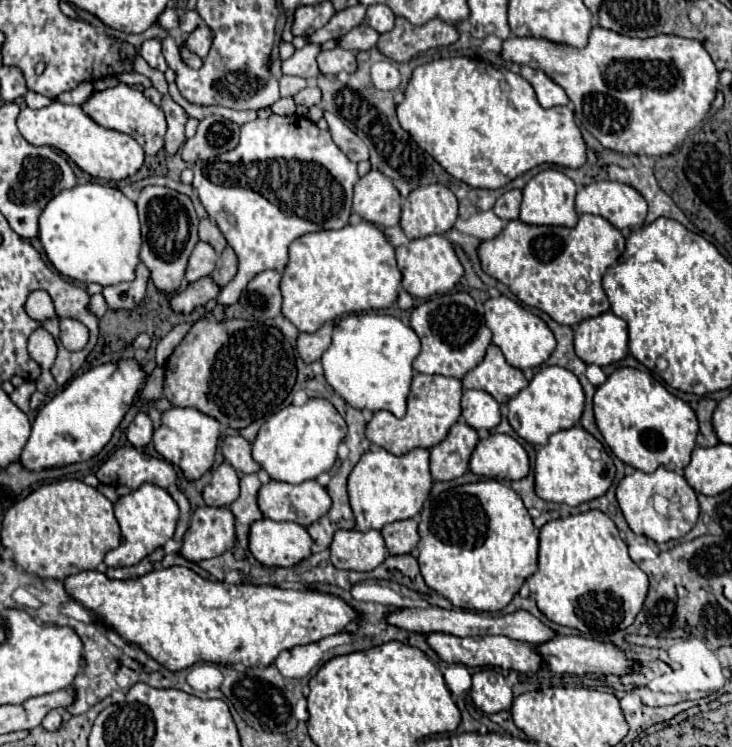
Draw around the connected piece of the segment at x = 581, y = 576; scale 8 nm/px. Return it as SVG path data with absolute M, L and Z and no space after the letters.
M601 511L549 521L539 533L539 569L527 579L531 597L547 619L605 639L635 621L647 595L647 575L631 561L615 523Z

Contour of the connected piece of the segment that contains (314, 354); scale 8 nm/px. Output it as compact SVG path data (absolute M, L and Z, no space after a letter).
M325 323L317 333L301 333L297 339L297 351L305 363L319 361L321 355L329 349L331 345L331 331L333 323Z

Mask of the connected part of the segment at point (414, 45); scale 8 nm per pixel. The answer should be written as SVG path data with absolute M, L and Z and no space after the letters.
M397 17L395 27L381 35L377 49L393 61L409 61L419 51L451 45L459 39L459 27L441 19L431 19L425 25L411 25L405 17Z

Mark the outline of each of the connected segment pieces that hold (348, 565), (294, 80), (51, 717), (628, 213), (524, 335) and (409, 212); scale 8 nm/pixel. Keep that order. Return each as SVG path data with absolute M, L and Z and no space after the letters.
M339 529L331 543L331 561L337 569L373 571L387 557L381 531L345 531Z
M283 75L279 79L279 87L281 87L281 97L291 97L295 95L297 91L305 89L307 87L307 81L303 77L289 77L289 75Z
M57 709L49 711L49 713L45 715L45 719L43 719L41 725L43 725L47 731L55 731L55 729L59 729L59 725L61 725L61 715L59 715L59 711L57 711Z
M597 181L583 187L575 201L577 213L605 217L613 227L641 227L647 217L647 201L631 185L619 181Z
M501 295L485 301L485 323L493 333L493 343L503 351L507 363L517 369L539 367L549 359L551 351L555 349L555 337L547 323L509 297Z
M425 185L417 187L409 193L409 197L403 203L401 213L401 229L409 239L419 239L427 235L443 235L447 233L453 223L457 221L457 197L445 187L445 185Z

